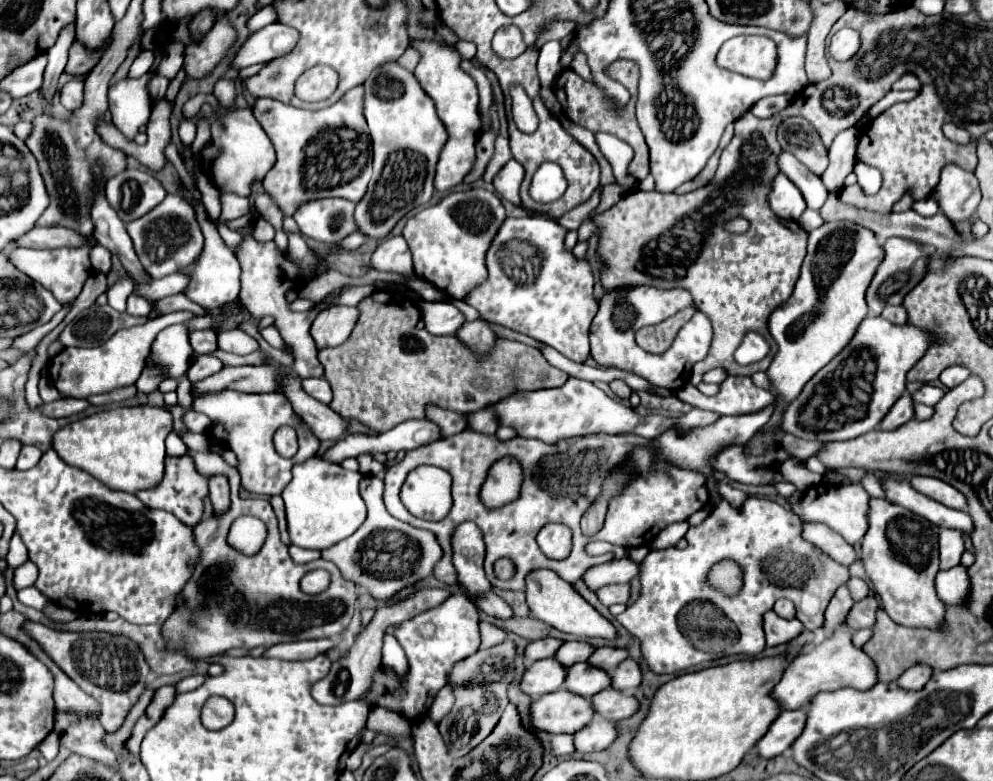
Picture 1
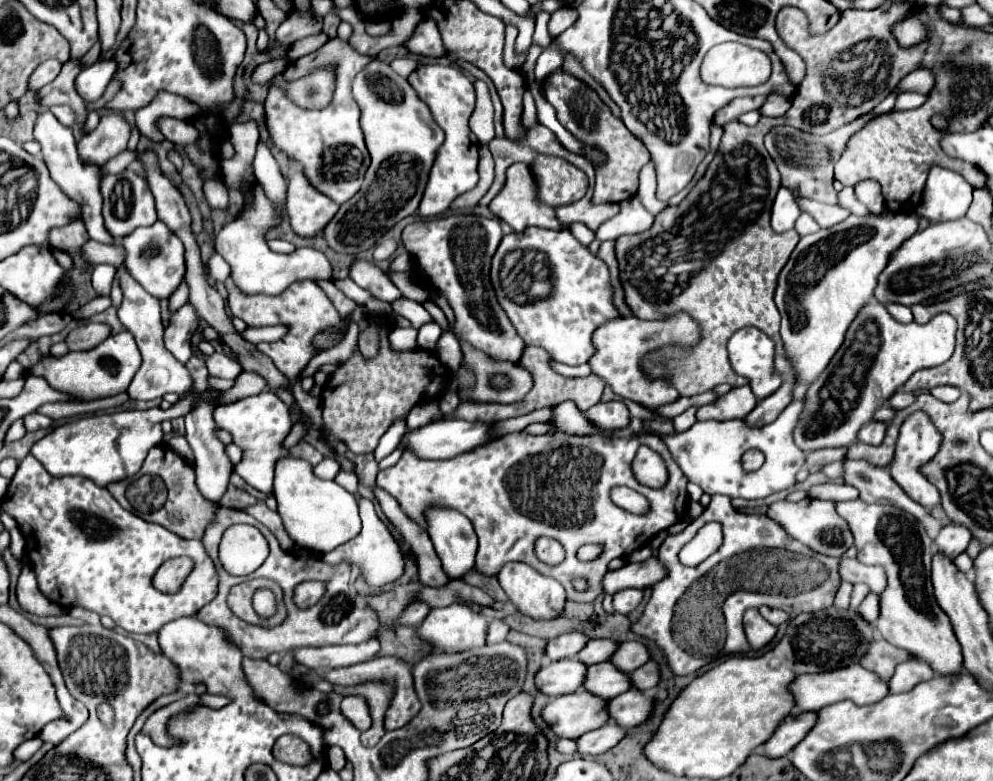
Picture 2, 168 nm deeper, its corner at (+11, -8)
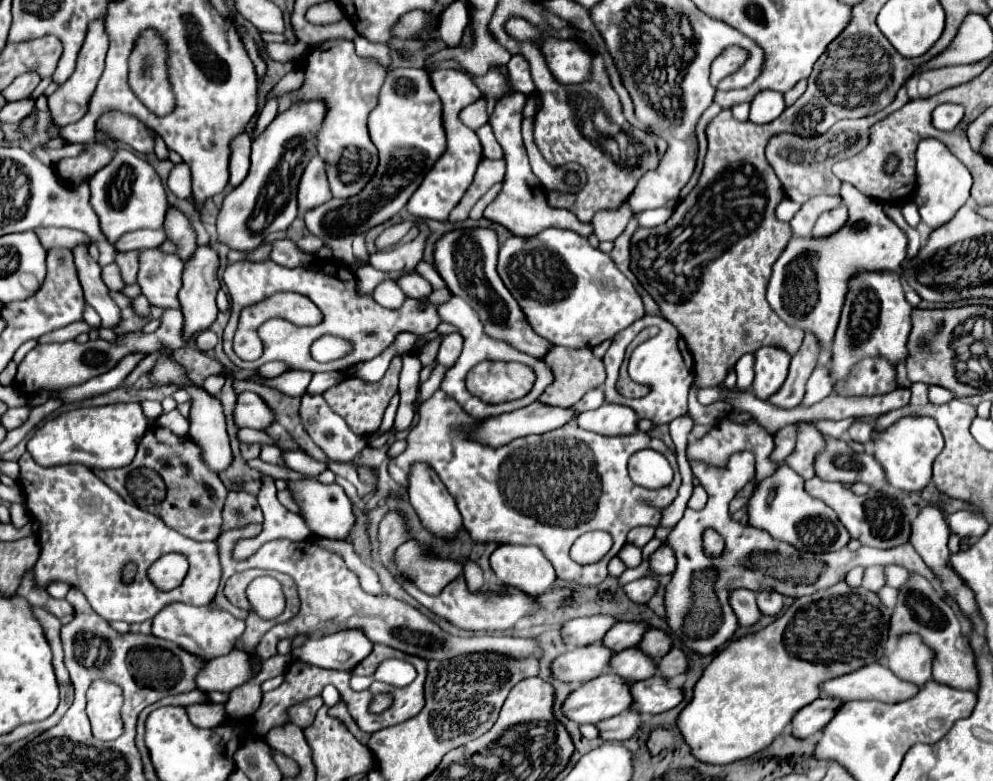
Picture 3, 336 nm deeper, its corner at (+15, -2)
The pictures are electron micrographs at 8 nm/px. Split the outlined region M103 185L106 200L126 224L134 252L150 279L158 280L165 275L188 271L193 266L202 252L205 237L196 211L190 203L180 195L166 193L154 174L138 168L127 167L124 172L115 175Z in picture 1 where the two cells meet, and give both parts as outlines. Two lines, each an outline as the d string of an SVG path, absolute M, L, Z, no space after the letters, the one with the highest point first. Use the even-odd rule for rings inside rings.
M127 167L124 172L115 175L103 185L108 204L125 224L146 215L167 194L154 174L138 168Z
M167 193L161 203L146 215L128 222L126 230L132 238L141 267L148 272L150 279L158 280L165 275L188 271L200 256L205 242L194 207L174 193Z

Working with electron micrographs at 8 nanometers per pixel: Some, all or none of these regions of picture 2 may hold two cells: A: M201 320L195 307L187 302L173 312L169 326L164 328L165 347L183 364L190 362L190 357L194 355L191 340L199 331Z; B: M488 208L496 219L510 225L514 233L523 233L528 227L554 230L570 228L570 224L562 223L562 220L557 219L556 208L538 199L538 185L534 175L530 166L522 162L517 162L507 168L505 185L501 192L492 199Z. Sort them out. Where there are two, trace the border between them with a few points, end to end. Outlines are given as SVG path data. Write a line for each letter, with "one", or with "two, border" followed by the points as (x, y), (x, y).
A: one
B: one

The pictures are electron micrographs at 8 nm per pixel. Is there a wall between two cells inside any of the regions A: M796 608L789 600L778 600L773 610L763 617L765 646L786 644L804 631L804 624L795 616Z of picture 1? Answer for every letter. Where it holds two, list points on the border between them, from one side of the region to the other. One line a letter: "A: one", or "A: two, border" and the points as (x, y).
A: two, border (772, 610), (784, 618), (792, 618), (794, 615)

